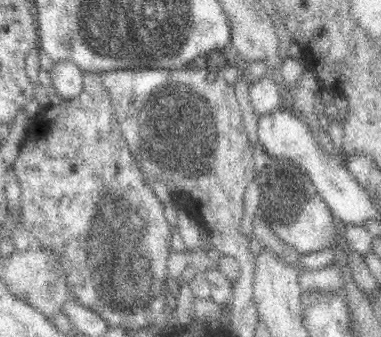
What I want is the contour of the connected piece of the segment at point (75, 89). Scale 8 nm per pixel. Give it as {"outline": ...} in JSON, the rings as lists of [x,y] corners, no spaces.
{"outline":[[[70,61],[54,64],[52,85],[56,94],[63,100],[73,100],[83,92],[83,73]]]}

